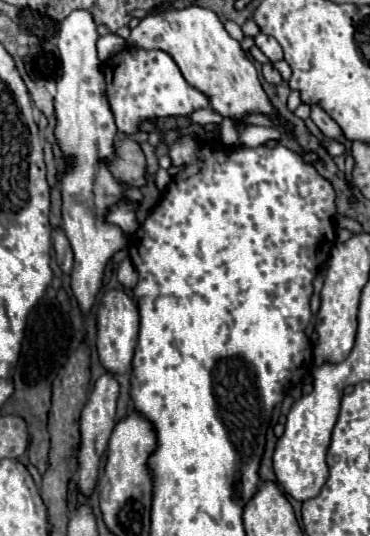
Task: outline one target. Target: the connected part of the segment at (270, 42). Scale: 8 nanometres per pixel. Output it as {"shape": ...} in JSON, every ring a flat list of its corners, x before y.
{"shape":[[259,33,259,35,255,37,255,45,257,45,271,61,283,59,283,49,281,49,281,45,277,43,277,39,273,39,273,37,269,37,269,35,265,35,265,33]]}

